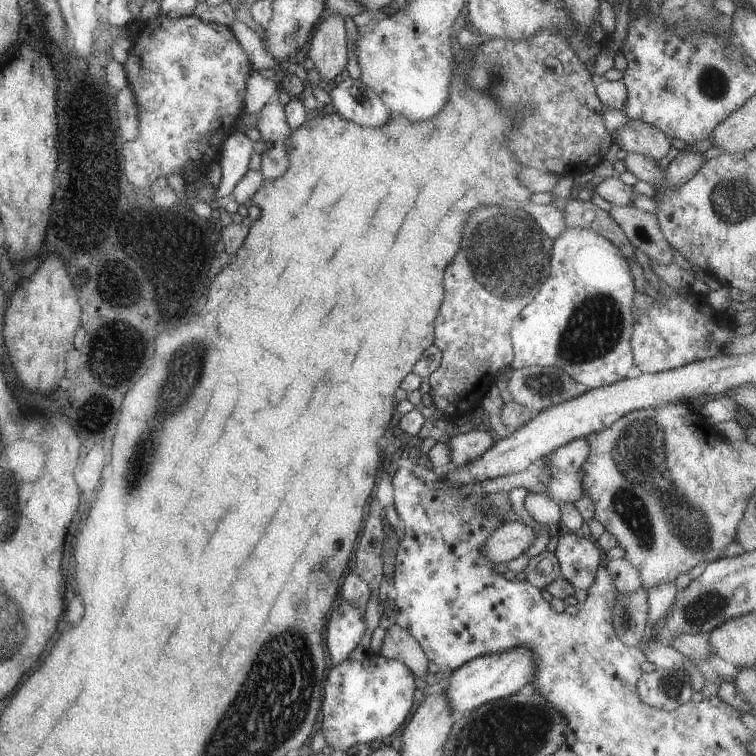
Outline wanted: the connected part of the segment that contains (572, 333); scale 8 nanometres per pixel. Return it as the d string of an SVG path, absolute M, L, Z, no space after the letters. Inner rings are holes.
M584 227L564 229L553 240L551 273L532 302L520 311L513 322L511 341L514 358L510 367L558 367L588 389L611 385L626 378L634 365L631 336L635 327L632 315L635 307L632 299L637 291L628 262L620 249L598 231Z

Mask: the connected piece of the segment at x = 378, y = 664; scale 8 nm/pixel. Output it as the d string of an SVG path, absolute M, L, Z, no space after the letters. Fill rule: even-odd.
M380 653L370 654L363 660L343 660L340 664L329 666L324 683L324 700L321 702L322 722L328 746L326 752L346 750L355 744L371 743L383 740L396 732L402 723L406 722L412 706L414 706L414 673L398 659L383 657Z

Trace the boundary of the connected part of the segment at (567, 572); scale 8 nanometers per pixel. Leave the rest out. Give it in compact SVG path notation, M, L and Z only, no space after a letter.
M580 532L561 535L554 554L558 557L562 577L575 590L588 590L596 578L603 551L595 540L588 540Z

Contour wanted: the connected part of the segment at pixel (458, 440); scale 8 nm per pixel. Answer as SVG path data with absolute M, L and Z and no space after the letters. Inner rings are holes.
M478 427L465 434L450 437L446 443L451 454L447 468L456 469L462 462L468 463L481 457L494 443L489 431L484 432Z

